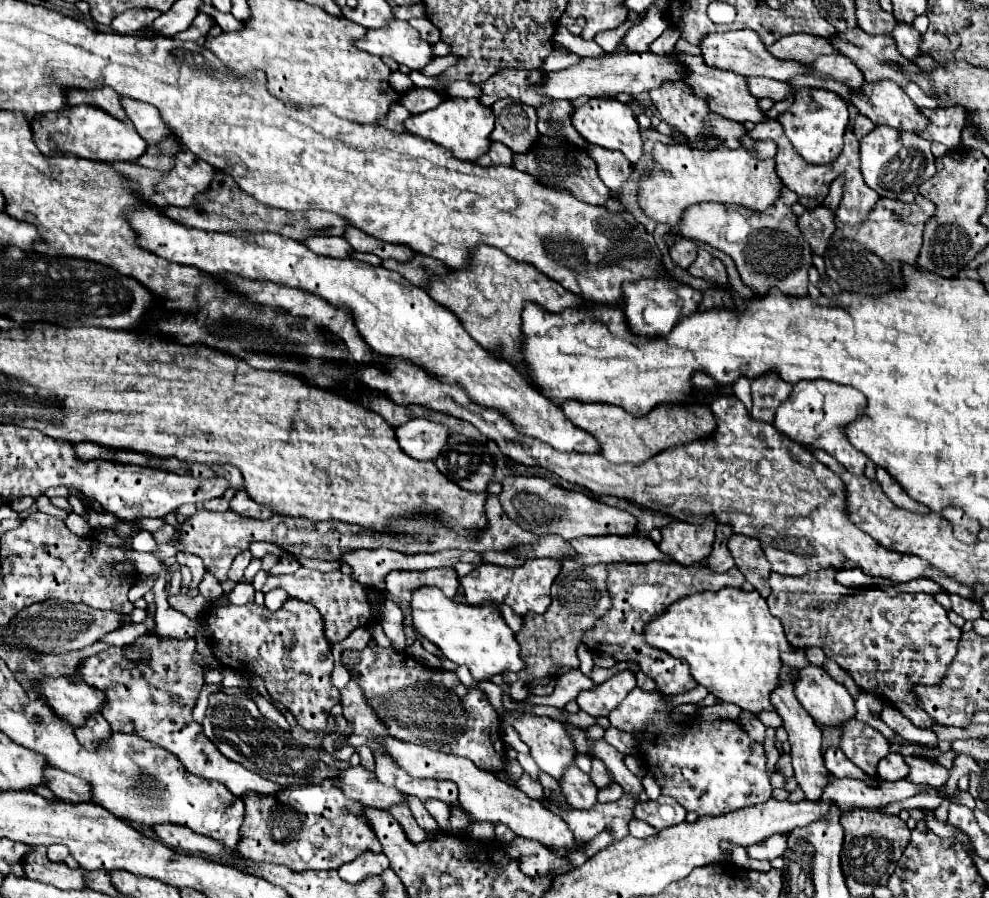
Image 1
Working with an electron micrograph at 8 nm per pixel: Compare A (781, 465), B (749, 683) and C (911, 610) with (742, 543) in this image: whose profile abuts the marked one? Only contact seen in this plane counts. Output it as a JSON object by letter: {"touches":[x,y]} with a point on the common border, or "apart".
{"A":{"touches":[759,545]},"B":{"touches":[760,593]},"C":{"touches":[769,585]}}

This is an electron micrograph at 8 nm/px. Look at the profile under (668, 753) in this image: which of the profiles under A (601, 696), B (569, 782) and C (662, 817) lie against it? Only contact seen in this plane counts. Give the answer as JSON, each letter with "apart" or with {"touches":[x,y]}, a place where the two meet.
{"A":{"touches":[622,701]},"B":"apart","C":{"touches":[676,801]}}

